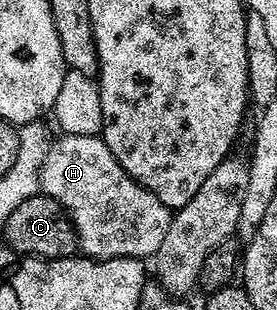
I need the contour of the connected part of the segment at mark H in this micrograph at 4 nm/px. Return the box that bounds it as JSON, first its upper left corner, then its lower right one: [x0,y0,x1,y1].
[40,134,171,261]

